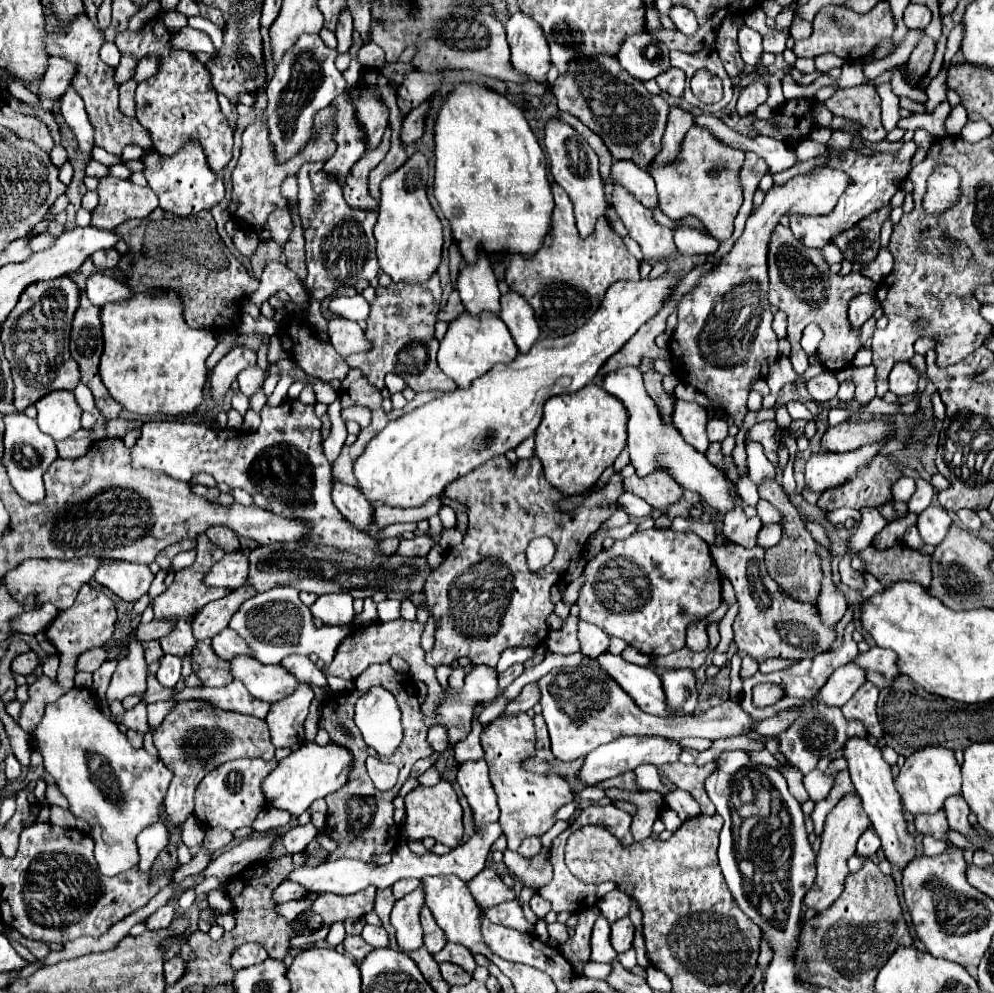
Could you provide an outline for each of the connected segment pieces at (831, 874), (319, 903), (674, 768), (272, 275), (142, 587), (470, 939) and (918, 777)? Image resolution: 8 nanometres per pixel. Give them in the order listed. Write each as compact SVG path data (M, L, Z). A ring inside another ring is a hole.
M856 793L844 795L838 801L838 805L830 811L830 815L826 817L824 833L822 833L822 845L820 845L820 851L816 857L818 875L816 875L814 887L804 897L806 907L814 907L820 913L820 911L824 911L824 907L830 907L830 903L834 903L840 897L840 893L844 889L844 881L850 873L846 861L856 853L856 841L862 835L862 831L866 831L868 827L870 827L870 819L868 819L866 811L862 809L860 797Z
M368 887L366 891L358 891L354 895L322 893L310 909L324 919L324 925L332 925L334 921L342 921L346 917L364 917L370 913L374 909L374 895L374 887Z
M678 761L678 763L662 765L660 773L668 781L672 781L678 789L684 789L690 793L698 801L702 815L714 815L716 809L704 791L704 779L706 779L706 775L710 775L710 769L714 769L714 763L698 767L698 765L684 765Z
M268 261L264 265L262 277L260 277L260 285L258 289L250 295L250 301L260 309L264 301L268 301L270 295L278 293L278 291L286 291L294 303L298 303L304 310L310 307L310 297L306 287L300 283L300 279L296 277L296 273L292 269L288 269L284 263L280 261Z
M104 561L104 567L96 571L94 579L118 595L124 603L136 603L142 595L148 593L154 575L150 573L148 565Z
M456 875L430 877L430 879L422 879L422 883L424 883L424 891L426 891L426 905L432 911L438 927L446 933L446 939L450 943L466 947L470 953L478 953L478 955L488 957L500 969L504 959L494 955L486 947L486 943L482 941L482 933L480 933L480 915L482 913L480 913L480 907L476 905L476 901L474 901L474 897L468 891L468 885L462 879L458 879Z
M924 747L906 759L906 763L900 769L900 775L896 777L894 783L902 797L904 809L918 815L918 813L938 811L950 795L960 793L962 775L960 775L960 765L954 757L954 751L950 751L946 747Z

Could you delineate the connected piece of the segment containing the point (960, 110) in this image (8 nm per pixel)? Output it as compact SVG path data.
M962 104L952 108L950 115L946 117L946 123L944 123L944 129L948 131L948 135L958 135L962 131L962 127L966 125L968 121L968 115L966 115L966 109L962 107Z

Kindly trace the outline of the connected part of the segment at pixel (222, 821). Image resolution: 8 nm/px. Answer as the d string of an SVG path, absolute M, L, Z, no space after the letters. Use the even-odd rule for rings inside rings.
M236 759L216 767L206 775L206 779L202 779L196 789L196 817L206 827L224 827L228 831L250 827L266 805L266 799L262 799L260 783L274 767L276 763L264 759Z

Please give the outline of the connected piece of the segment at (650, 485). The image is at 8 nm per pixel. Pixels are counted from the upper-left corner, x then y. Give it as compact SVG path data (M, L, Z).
M654 471L654 475L646 477L632 475L624 479L624 489L642 497L648 505L660 511L666 511L668 505L676 503L682 497L682 487L678 487L678 483L674 483L666 471Z

